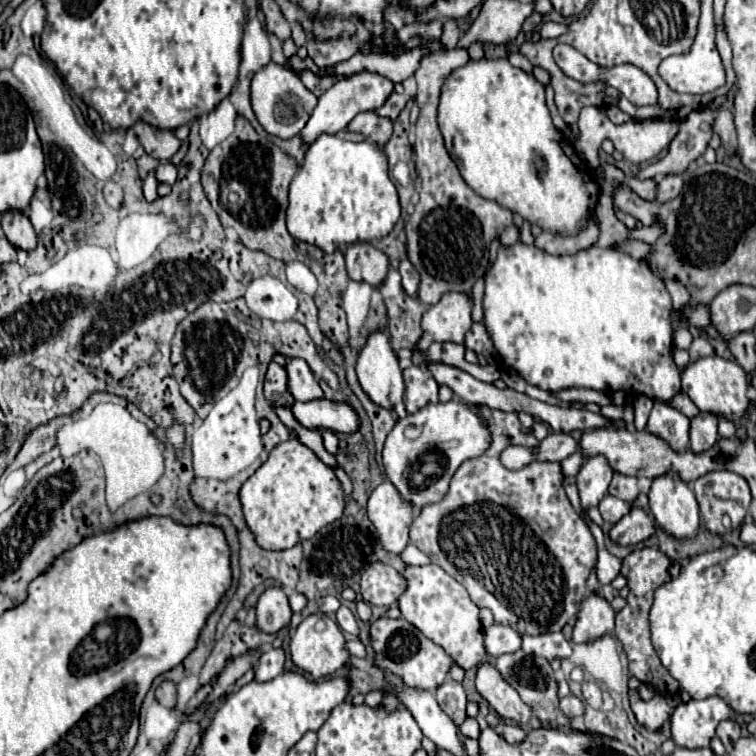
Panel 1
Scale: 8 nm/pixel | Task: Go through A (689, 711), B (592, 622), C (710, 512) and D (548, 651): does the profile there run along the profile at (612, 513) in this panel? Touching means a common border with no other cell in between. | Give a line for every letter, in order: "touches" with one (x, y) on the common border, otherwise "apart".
A: apart
B: apart
C: apart
D: apart

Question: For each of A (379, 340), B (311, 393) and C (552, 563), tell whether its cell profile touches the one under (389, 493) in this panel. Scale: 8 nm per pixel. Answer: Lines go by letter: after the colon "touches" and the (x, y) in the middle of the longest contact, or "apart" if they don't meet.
A: apart
B: apart
C: touches (409, 527)

